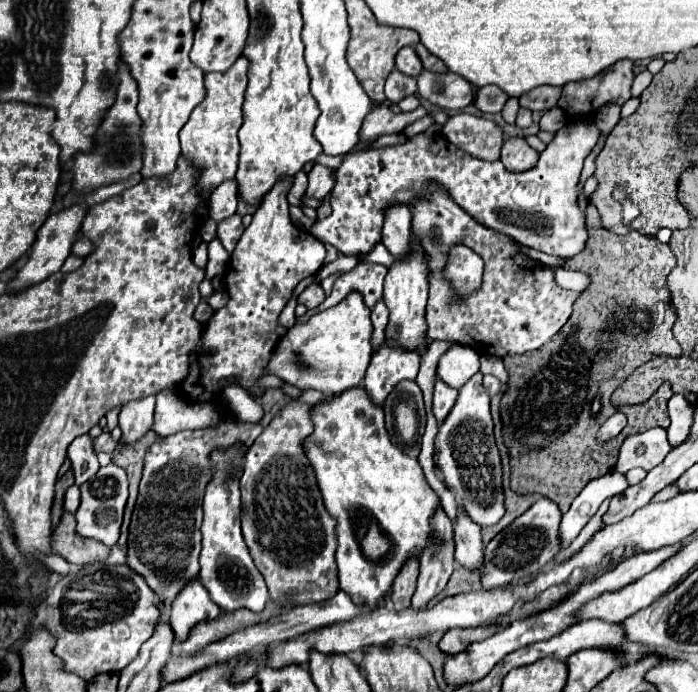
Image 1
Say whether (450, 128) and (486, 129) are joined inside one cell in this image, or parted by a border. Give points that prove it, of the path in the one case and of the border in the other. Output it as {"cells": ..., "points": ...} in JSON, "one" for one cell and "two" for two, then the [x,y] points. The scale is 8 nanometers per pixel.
{"cells":"one","points":[[467,118]]}

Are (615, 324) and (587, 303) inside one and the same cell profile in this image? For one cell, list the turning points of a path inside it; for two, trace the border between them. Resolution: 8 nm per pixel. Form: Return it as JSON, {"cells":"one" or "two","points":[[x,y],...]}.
{"cells":"one","points":[[603,324]]}

